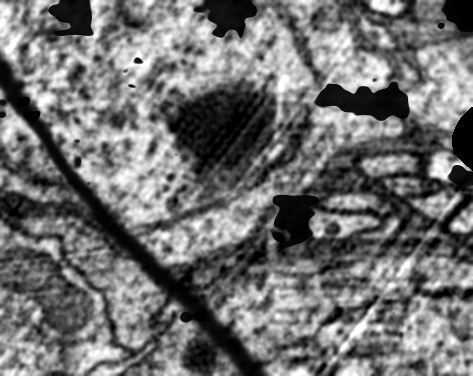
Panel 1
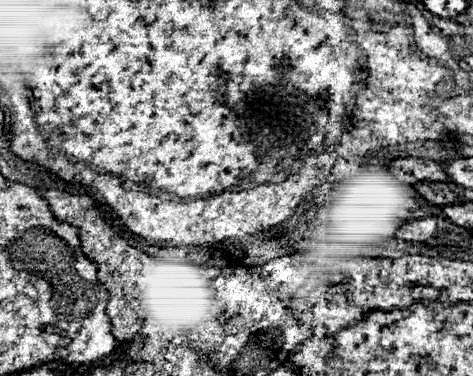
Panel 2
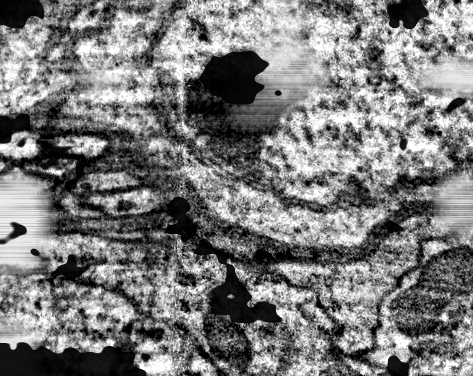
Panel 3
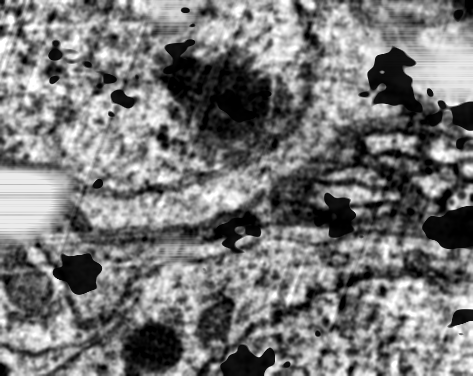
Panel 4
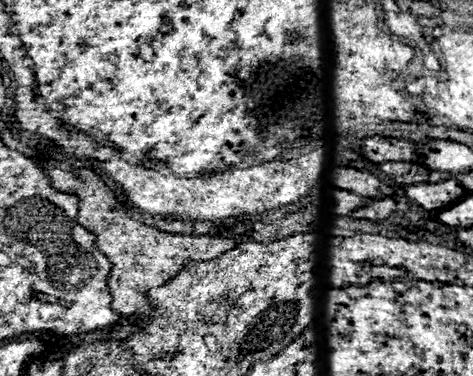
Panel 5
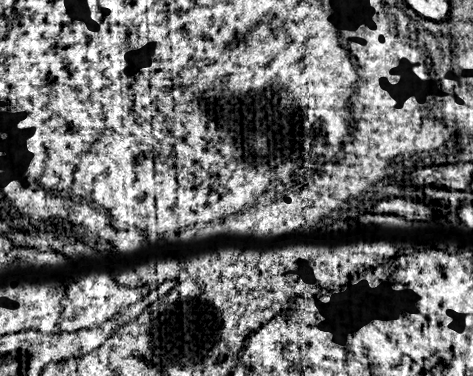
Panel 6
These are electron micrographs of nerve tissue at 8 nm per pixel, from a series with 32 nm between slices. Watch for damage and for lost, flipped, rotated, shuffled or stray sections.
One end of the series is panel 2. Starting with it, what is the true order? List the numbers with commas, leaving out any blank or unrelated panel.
2, 5, 3, 1, 4, 6

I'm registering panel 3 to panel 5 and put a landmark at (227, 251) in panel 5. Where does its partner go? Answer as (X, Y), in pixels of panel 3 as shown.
(279, 274)

